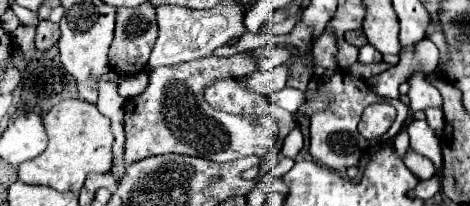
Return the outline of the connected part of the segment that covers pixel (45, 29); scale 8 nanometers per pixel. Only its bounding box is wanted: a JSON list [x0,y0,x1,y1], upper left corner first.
[36,20,60,50]

